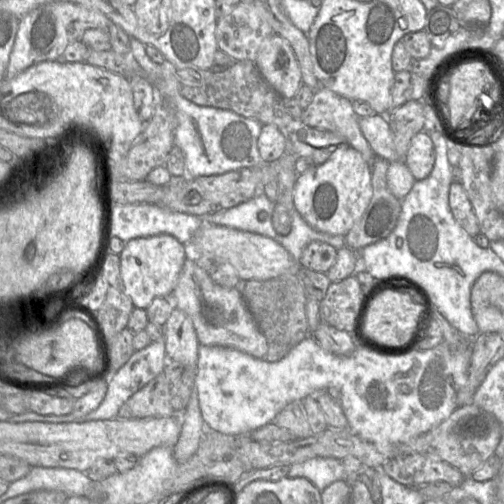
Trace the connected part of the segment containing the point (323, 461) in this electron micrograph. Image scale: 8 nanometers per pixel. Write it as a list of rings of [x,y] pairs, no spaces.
[[[311,458],[290,466],[288,478],[305,478],[321,492],[333,482],[345,479],[341,460],[336,458]]]

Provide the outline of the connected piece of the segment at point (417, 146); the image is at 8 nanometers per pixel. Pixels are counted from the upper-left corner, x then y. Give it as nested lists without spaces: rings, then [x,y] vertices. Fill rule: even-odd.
[[[422,130],[413,136],[403,157],[403,162],[417,181],[428,177],[435,163],[434,144],[427,132]]]

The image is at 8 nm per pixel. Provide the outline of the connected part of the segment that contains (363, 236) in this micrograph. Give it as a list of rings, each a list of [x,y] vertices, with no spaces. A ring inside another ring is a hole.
[[[374,157],[371,165],[373,194],[361,218],[345,234],[345,245],[361,251],[390,235],[401,214],[402,200],[396,198],[388,188],[386,174],[389,162]]]

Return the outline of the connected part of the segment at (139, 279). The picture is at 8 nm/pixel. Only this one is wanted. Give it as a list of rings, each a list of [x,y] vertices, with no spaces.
[[[169,234],[139,237],[126,242],[119,255],[120,270],[125,291],[134,307],[147,309],[156,298],[170,298],[189,253],[187,245]]]

